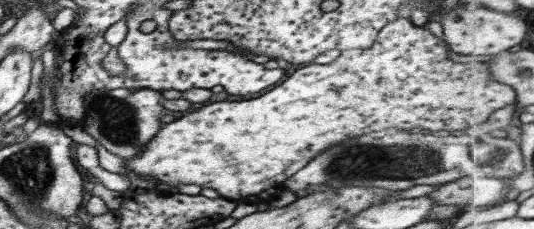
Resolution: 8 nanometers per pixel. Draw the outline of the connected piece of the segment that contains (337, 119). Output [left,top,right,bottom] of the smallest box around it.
[123,18,518,199]

